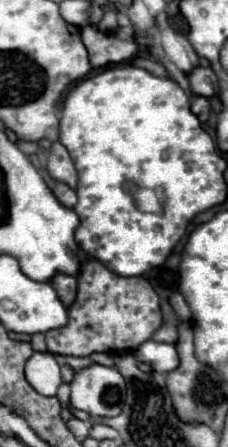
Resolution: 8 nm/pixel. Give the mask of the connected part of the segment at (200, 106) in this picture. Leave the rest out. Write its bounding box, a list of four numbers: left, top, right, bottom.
[192,97,210,121]

